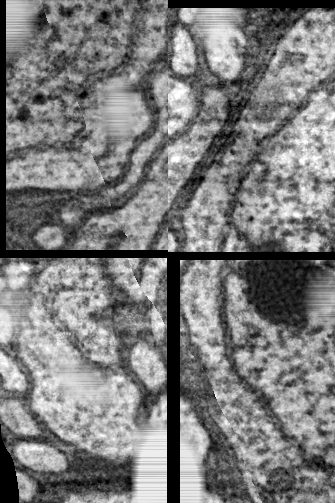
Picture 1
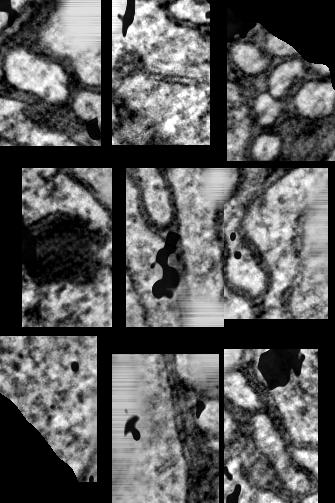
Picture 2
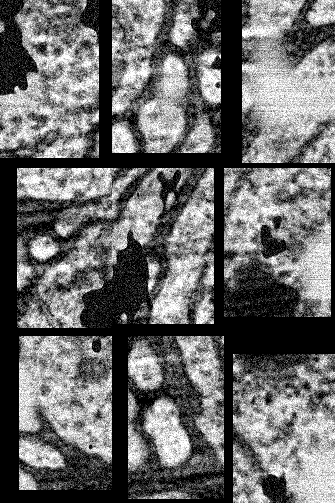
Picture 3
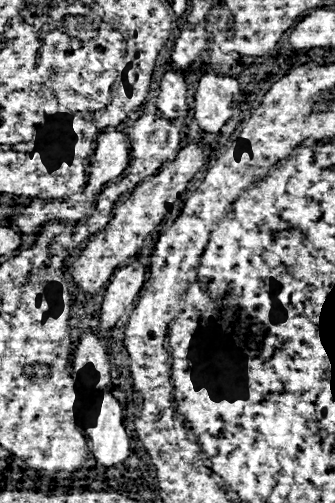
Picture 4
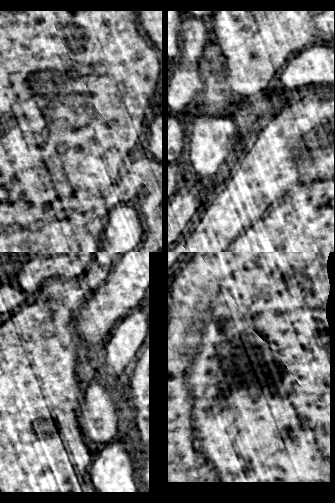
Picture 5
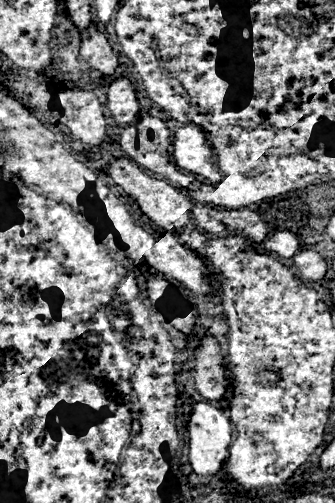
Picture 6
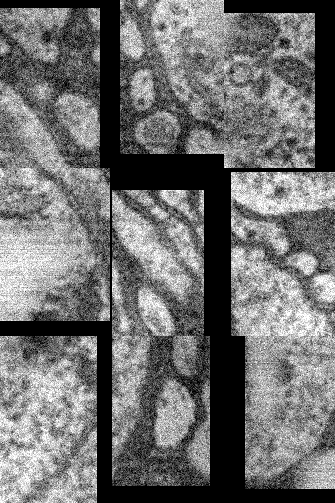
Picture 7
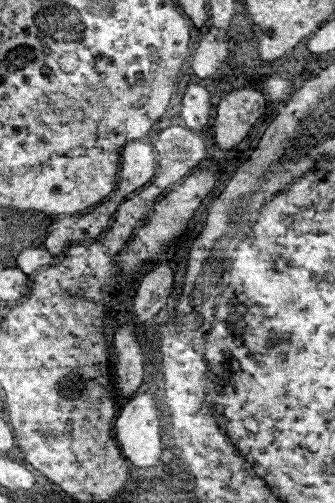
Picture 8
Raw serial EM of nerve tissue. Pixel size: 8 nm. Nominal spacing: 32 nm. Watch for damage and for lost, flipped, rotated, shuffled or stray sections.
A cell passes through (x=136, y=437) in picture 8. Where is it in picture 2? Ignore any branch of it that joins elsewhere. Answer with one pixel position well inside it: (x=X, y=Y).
(x=24, y=70)

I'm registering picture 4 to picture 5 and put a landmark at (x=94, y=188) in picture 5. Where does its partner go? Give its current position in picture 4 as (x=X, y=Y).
(x=85, y=112)

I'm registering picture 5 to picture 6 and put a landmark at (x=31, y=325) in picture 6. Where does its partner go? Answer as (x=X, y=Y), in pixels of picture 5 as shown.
(x=295, y=312)

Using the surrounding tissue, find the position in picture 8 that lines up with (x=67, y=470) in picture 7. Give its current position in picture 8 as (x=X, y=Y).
(x=243, y=472)

